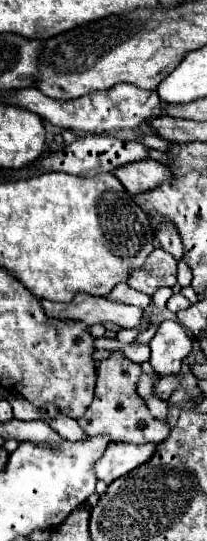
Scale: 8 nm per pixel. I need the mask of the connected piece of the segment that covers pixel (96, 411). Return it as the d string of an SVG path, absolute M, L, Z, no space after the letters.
M113 351L109 359L105 359L97 367L97 387L95 399L89 405L89 411L79 419L79 427L87 435L109 435L115 443L161 443L169 435L167 421L157 421L151 417L145 401L137 395L137 381L141 375L141 367L131 363L121 351Z

